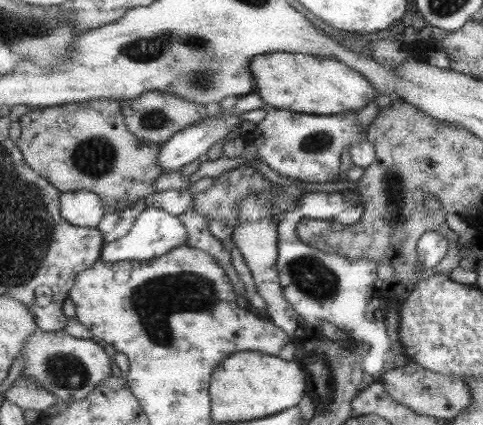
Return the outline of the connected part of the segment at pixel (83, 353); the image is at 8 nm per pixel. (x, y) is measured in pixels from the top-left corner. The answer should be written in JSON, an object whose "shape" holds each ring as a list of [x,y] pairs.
{"shape":[[[39,330],[33,337],[27,339],[27,345],[23,345],[19,357],[23,358],[25,367],[22,367],[17,384],[25,383],[33,390],[34,387],[47,390],[63,403],[86,399],[111,375],[111,359],[101,345],[97,345],[91,339],[71,337],[64,330],[53,332]]]}

